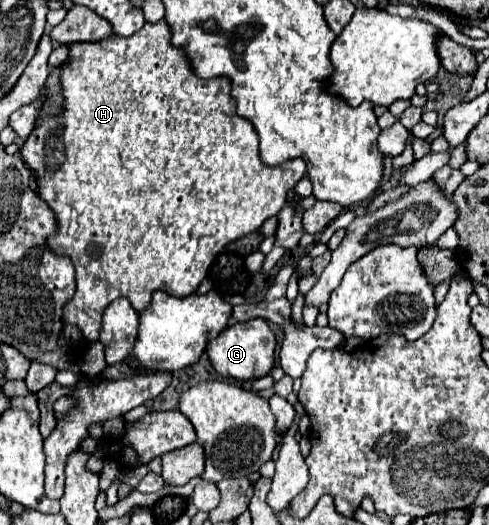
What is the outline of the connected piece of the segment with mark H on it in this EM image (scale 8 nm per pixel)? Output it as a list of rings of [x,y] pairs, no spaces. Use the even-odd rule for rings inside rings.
[[[162,20],[156,24],[146,22],[144,28],[136,32],[132,38],[110,36],[98,44],[96,42],[70,44],[68,60],[60,66],[60,82],[62,82],[62,98],[64,98],[62,114],[58,116],[40,114],[32,134],[26,138],[26,142],[20,148],[20,156],[24,164],[28,166],[28,170],[34,172],[38,178],[38,190],[36,190],[38,196],[50,206],[50,210],[56,216],[58,232],[46,238],[48,248],[54,254],[68,256],[76,268],[76,294],[64,306],[64,324],[74,324],[82,334],[82,342],[76,348],[72,348],[74,358],[80,358],[86,352],[86,348],[98,340],[98,334],[102,328],[102,314],[108,308],[108,304],[112,304],[116,298],[120,296],[128,298],[132,308],[136,312],[142,312],[148,308],[152,294],[156,290],[162,290],[170,296],[194,294],[200,282],[204,280],[210,264],[214,262],[216,254],[220,254],[220,250],[224,250],[228,242],[234,242],[250,232],[256,232],[270,216],[276,216],[282,210],[288,192],[304,178],[306,166],[304,162],[300,162],[300,158],[296,162],[286,162],[284,166],[278,166],[278,168],[270,168],[260,162],[256,132],[252,130],[252,124],[248,120],[242,120],[236,114],[236,104],[230,98],[228,80],[226,78],[212,78],[212,80],[196,78],[196,74],[190,72],[186,54],[170,44],[170,26]],[[56,130],[62,130],[62,138],[58,138],[58,144],[56,144]]]

